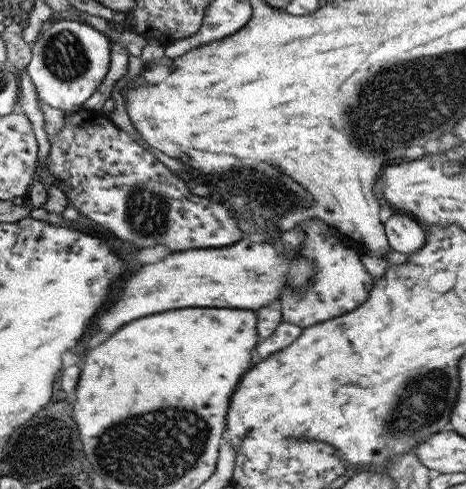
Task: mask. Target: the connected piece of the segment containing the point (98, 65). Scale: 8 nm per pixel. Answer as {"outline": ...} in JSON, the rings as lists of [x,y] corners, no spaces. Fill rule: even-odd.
{"outline":[[[67,17],[53,23],[33,42],[32,58],[26,67],[26,73],[35,85],[38,98],[55,109],[71,113],[83,109],[85,101],[97,92],[99,83],[103,83],[109,71],[109,45],[107,39],[87,27],[79,19]]]}

